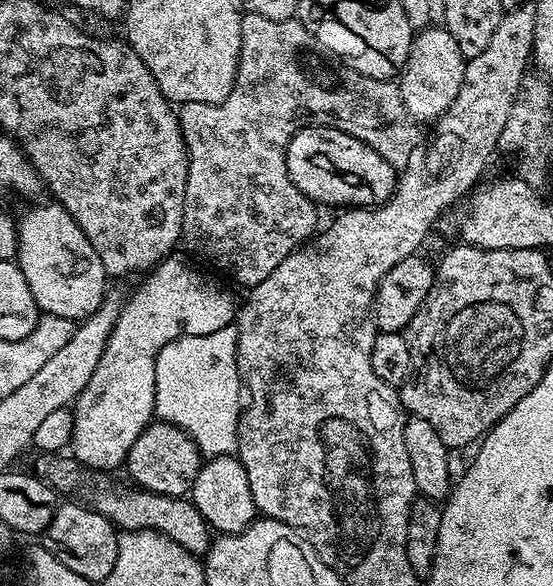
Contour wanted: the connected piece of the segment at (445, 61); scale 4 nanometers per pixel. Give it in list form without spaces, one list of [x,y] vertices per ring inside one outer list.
[[[444,26],[427,28],[422,35],[420,32],[419,39],[409,50],[405,68],[399,76],[401,104],[410,120],[418,119],[421,123],[432,124],[441,118],[451,101],[459,97],[467,60],[462,55],[455,37],[451,37],[451,33],[445,30]]]

